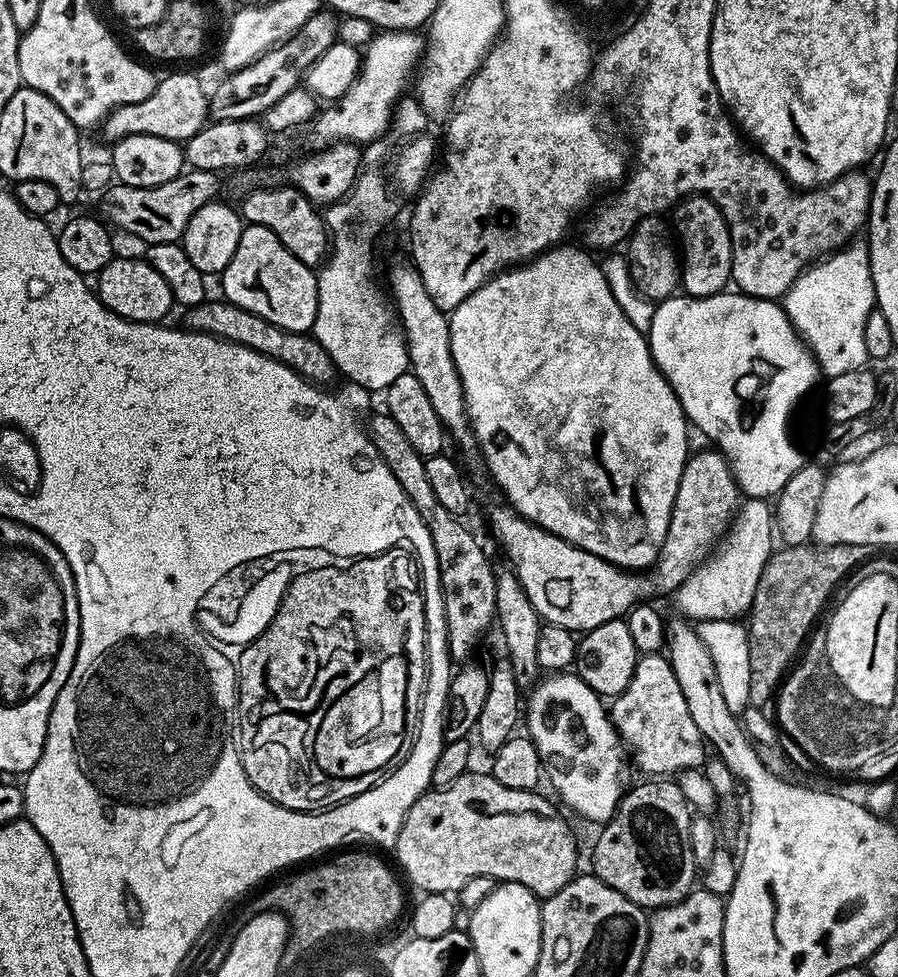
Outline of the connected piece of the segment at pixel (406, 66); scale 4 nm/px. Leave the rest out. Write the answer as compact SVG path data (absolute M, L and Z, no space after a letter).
M416 30L406 32L381 31L373 35L368 47L363 49L360 72L356 81L342 94L342 98L331 106L317 111L307 125L308 140L313 149L327 148L330 144L350 143L365 146L371 140L389 131L393 109L399 98L405 95L404 87L409 87L414 76L414 65L421 59L426 47L421 33Z

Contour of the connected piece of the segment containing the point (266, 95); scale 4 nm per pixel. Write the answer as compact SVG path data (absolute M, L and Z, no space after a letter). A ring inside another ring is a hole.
M321 10L316 12L296 32L282 44L277 44L268 52L261 54L252 64L242 69L229 71L216 88L216 93L211 93L208 102L208 111L212 120L251 120L259 117L278 98L290 94L303 81L308 73L308 67L326 54L332 44L337 43L336 26L338 20L331 11Z

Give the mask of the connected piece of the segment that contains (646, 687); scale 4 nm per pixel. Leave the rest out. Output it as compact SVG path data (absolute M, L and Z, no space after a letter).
M652 652L637 659L634 678L630 678L630 686L611 701L610 715L612 725L630 753L631 763L648 772L644 774L649 777L664 778L687 768L700 768L706 759L705 738L698 726L694 726L694 718L690 718L690 706L686 706L686 698L682 698L667 655Z

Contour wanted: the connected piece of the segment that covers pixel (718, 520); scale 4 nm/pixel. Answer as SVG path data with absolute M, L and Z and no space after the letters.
M718 450L700 452L689 455L684 463L684 473L678 486L676 506L672 509L670 526L666 530L666 538L662 542L662 550L656 563L647 574L637 574L632 570L621 570L616 565L590 554L586 550L576 548L570 542L558 538L553 532L547 532L532 524L524 516L519 516L507 503L499 502L488 512L488 524L496 535L502 551L508 555L510 568L515 572L522 590L533 604L534 610L541 621L554 626L562 626L574 634L583 634L602 626L611 620L627 617L633 607L641 602L651 601L652 595L660 596L663 592L675 593L682 582L699 564L708 559L710 553L717 547L718 541L725 535L726 529L735 520L740 511L742 493L732 475L732 466L726 457Z

